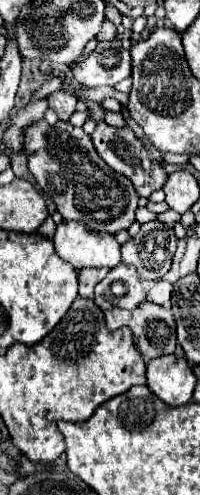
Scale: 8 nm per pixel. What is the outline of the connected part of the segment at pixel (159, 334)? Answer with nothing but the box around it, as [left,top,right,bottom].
[104,302,176,362]

